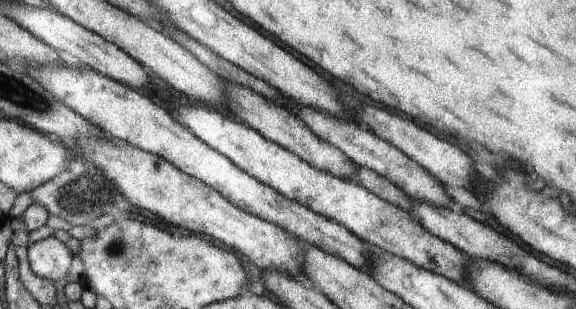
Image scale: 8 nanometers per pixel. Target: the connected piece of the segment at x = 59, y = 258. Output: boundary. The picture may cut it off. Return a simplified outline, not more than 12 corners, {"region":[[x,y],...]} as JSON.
{"region":[[53,236],[30,246],[33,270],[65,280],[76,254]]}

